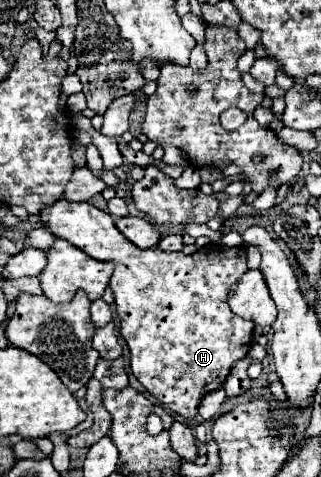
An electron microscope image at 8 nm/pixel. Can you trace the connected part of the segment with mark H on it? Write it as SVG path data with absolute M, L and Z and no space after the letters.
M59 200L41 212L41 220L57 238L71 242L97 260L113 262L115 268L109 286L113 290L117 316L121 318L119 332L131 352L131 372L171 412L193 420L197 416L201 398L213 390L219 390L233 364L249 352L253 322L235 316L227 306L229 288L239 280L243 272L249 270L245 248L209 244L193 256L185 256L183 252L163 252L159 248L141 250L135 244L129 244L129 240L125 240L125 236L117 232L111 214L97 210L89 202Z

